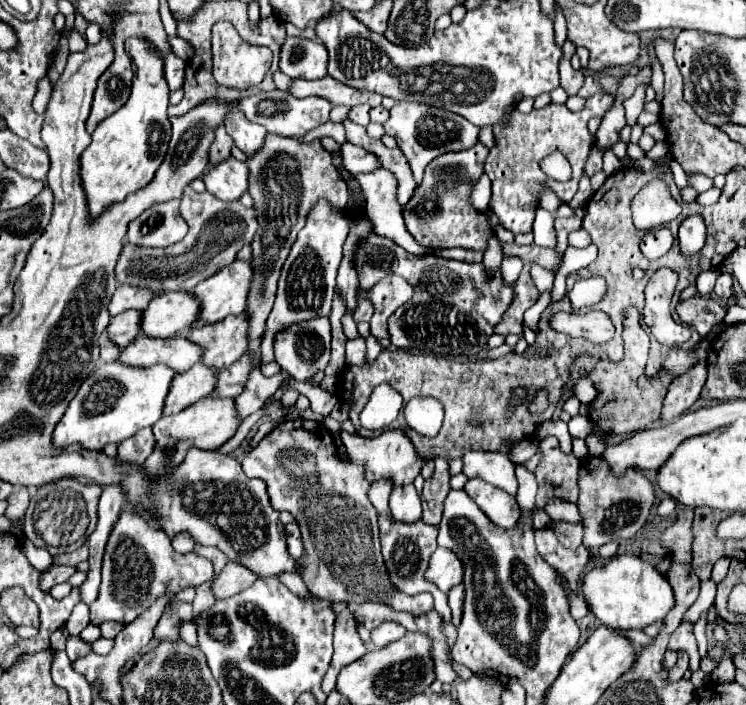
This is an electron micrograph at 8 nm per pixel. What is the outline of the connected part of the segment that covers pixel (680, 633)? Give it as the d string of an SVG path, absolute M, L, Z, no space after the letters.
M683 622L679 624L679 628L671 634L671 640L669 640L669 648L671 650L677 650L677 652L687 652L689 654L689 670L685 672L683 678L691 678L691 674L695 670L699 670L699 664L701 664L701 656L697 652L697 642L695 642L695 636L693 636L693 624L689 622Z

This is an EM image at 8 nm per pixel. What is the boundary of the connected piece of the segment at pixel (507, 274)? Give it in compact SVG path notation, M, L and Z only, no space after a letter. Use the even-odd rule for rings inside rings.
M505 256L503 264L501 264L501 272L503 272L503 280L507 282L515 282L519 272L523 268L523 260L519 256Z

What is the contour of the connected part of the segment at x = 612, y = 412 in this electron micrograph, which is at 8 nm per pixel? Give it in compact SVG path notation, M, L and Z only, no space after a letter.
M633 306L625 310L621 336L625 344L623 362L617 362L617 364L597 362L595 370L589 374L589 378L595 382L595 388L599 390L599 396L591 404L589 416L607 434L625 434L633 430L651 428L651 424L659 418L663 392L667 390L667 384L673 380L673 376L667 376L667 374L661 374L659 378L645 378L649 344L643 344L643 340L649 340L649 338L643 334L643 326L639 324L639 312Z

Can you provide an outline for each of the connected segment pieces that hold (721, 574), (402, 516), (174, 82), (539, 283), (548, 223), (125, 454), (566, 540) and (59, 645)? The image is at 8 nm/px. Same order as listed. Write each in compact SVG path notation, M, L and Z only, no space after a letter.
M719 558L717 562L715 562L715 566L713 566L713 574L711 574L711 578L715 580L715 582L721 582L723 578L725 578L725 574L727 574L727 570L729 570L729 558Z
M413 484L403 486L403 488L393 488L391 498L389 498L389 508L391 514L397 522L405 522L405 524L415 524L421 520L421 498L415 490Z
M163 54L165 58L165 80L171 90L183 88L185 82L185 62L175 54Z
M531 264L531 278L533 278L535 286L539 288L539 292L545 292L545 290L549 290L553 286L555 274L551 270L541 268L539 264Z
M543 206L535 208L535 222L533 222L533 234L535 234L535 244L545 246L545 248L555 248L557 244L557 232L553 226L553 214L547 212Z
M143 428L143 432L137 432L135 436L123 440L117 450L117 460L143 464L147 456L155 450L155 436L151 428Z
M557 520L551 524L551 528L557 532L557 538L561 544L565 544L567 548L577 548L581 544L583 538L583 526L579 522L565 522L565 520Z
M61 627L55 631L50 638L50 644L52 649L64 650L69 633L65 627Z

